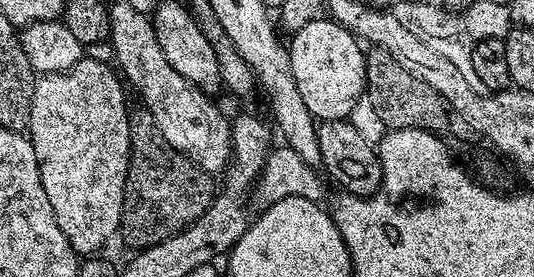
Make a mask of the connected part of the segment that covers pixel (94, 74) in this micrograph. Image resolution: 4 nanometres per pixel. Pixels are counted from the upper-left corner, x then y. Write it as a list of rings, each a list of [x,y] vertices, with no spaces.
[[[85,57],[69,71],[59,71],[57,75],[40,75],[34,85],[34,101],[30,101],[30,121],[26,134],[34,145],[34,157],[38,157],[42,187],[46,189],[46,197],[50,197],[50,205],[58,217],[62,233],[66,233],[66,241],[70,241],[80,257],[95,256],[99,252],[96,250],[120,230],[132,134],[130,110],[124,100],[125,84],[121,76],[113,71],[106,64]]]

